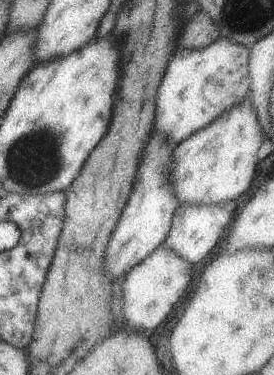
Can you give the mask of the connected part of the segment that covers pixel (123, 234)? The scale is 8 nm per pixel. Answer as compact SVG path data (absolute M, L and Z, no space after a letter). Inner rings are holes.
M154 125L151 135L142 147L133 189L106 251L105 269L110 280L115 281L116 277L126 275L133 266L167 239L175 210L180 204L172 188L172 167L176 147L176 143L168 140L168 137L157 131Z

